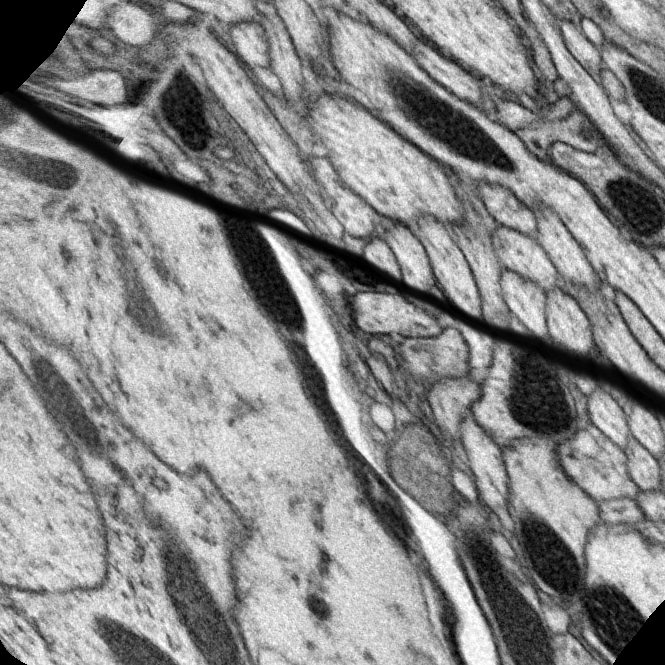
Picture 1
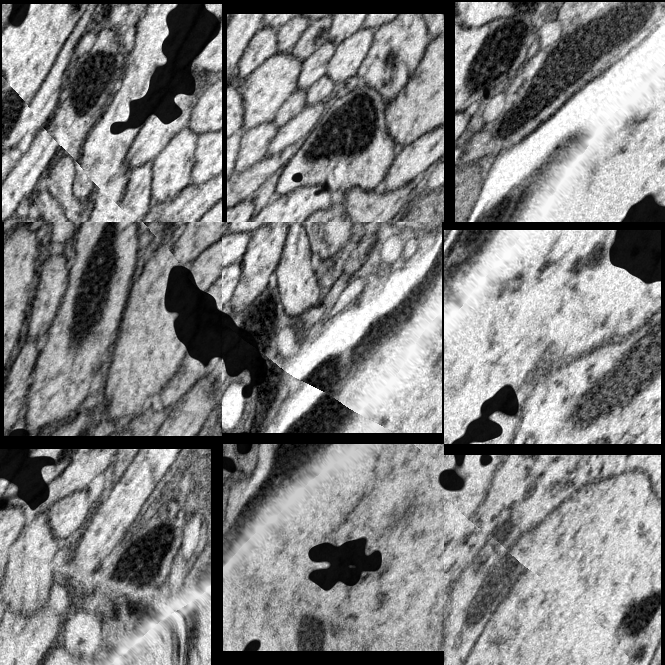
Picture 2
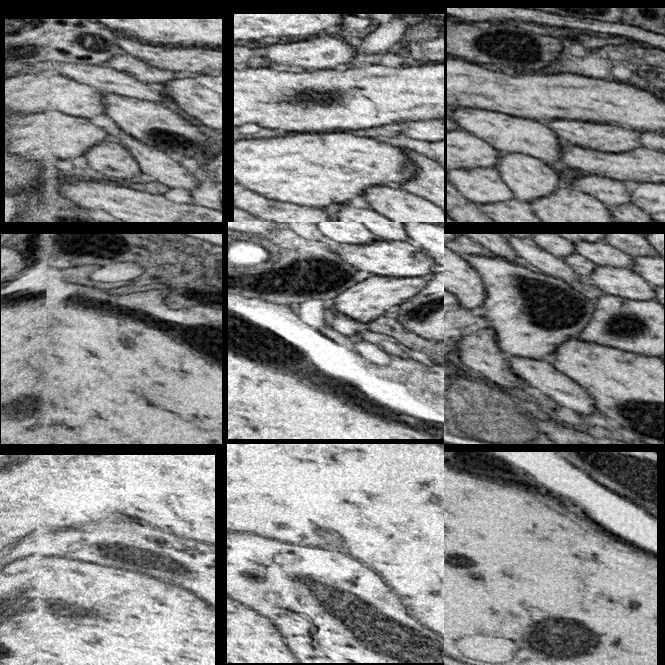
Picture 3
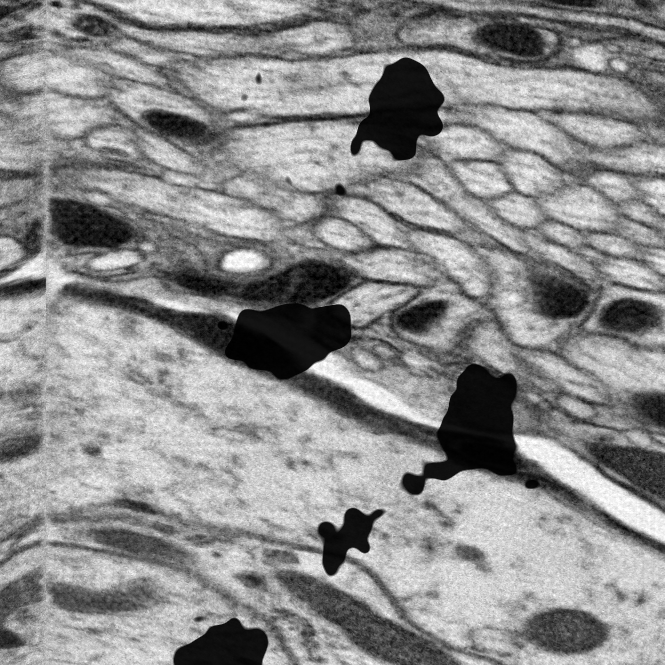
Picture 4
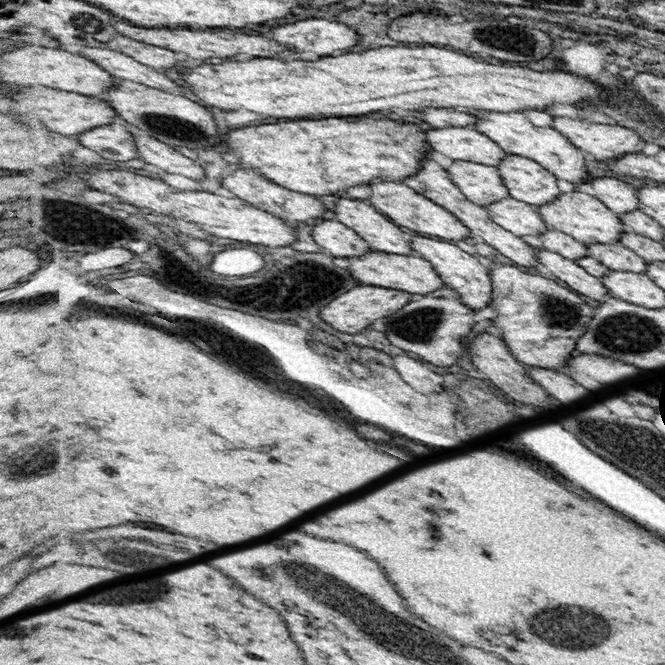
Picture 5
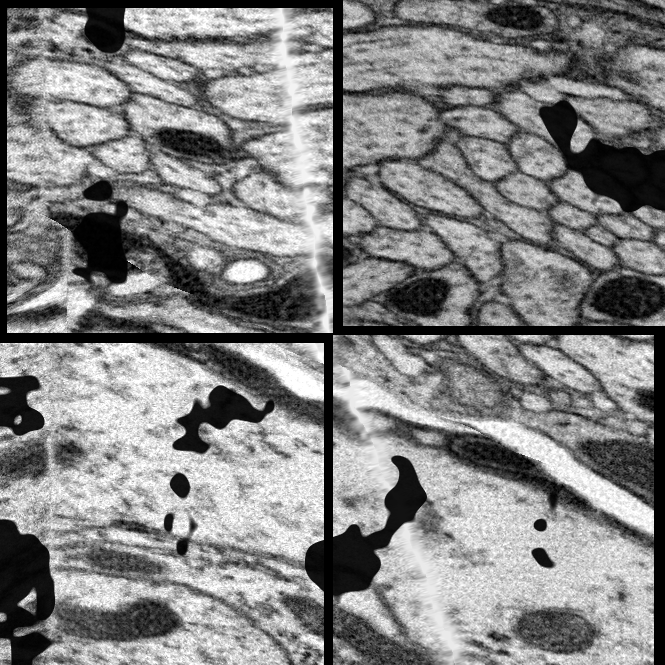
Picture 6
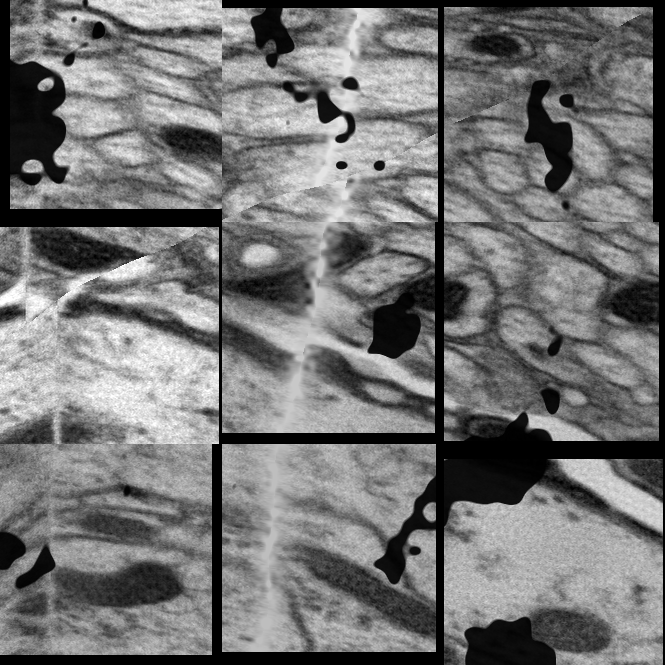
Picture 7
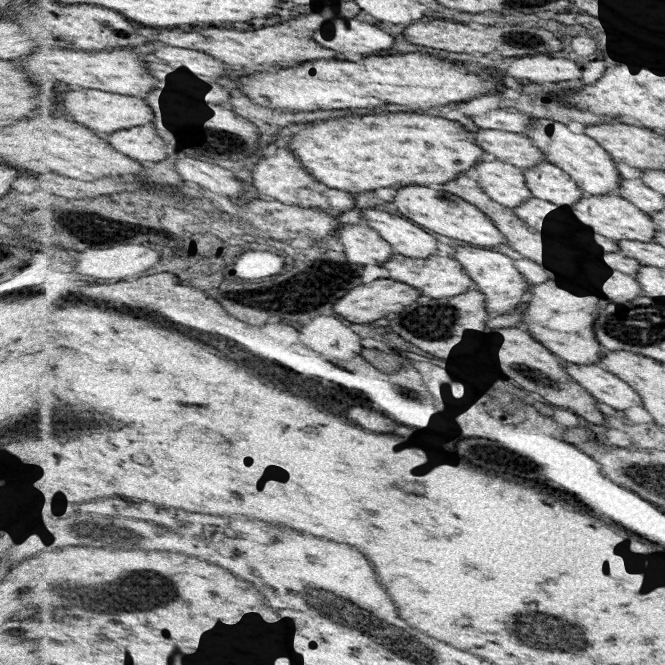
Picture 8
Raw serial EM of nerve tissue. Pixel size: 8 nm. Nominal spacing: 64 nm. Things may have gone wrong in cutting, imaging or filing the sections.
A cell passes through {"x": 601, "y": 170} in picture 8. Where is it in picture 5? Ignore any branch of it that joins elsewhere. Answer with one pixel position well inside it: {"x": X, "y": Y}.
{"x": 514, "y": 132}

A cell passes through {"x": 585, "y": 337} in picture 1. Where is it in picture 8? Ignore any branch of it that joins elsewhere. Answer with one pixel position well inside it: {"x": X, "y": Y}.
{"x": 547, "y": 182}

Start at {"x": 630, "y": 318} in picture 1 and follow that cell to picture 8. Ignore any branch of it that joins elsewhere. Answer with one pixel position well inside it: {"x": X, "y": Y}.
{"x": 647, "y": 152}

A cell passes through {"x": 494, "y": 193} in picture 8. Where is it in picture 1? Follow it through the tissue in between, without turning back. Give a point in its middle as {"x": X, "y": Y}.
{"x": 527, "y": 301}

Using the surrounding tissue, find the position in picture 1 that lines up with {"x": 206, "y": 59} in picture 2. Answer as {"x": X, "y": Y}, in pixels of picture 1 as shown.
{"x": 618, "y": 332}

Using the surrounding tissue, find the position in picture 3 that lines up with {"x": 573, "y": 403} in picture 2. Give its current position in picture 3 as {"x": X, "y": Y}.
{"x": 341, "y": 590}

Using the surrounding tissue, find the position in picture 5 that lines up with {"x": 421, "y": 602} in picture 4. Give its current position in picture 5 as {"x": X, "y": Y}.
{"x": 427, "y": 594}

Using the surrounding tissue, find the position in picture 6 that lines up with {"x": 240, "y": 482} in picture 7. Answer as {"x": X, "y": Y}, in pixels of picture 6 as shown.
{"x": 237, "y": 518}

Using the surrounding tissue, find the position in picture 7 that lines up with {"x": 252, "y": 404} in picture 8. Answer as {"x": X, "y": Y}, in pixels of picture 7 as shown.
{"x": 259, "y": 395}

